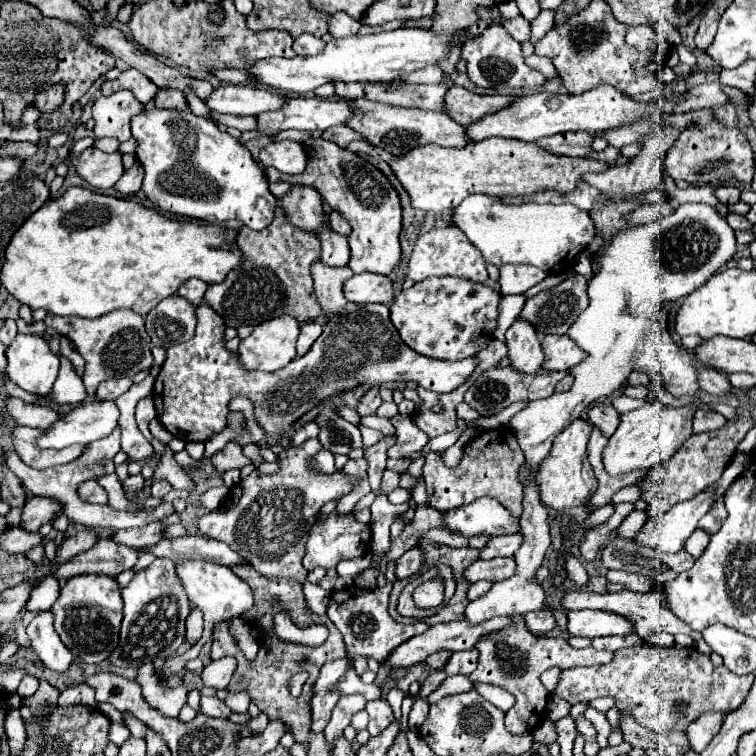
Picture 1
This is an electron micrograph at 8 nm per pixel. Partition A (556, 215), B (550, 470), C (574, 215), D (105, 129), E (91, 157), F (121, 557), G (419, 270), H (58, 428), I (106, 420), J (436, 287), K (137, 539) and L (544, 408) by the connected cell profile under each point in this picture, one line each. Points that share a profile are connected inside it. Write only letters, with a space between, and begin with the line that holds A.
A C
B
D
E
F
G
H I
J
K
L

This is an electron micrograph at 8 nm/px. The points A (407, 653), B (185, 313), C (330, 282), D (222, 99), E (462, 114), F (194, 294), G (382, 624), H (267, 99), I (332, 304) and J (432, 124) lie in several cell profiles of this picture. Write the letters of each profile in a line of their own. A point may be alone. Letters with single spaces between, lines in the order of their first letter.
A
B
C I
D H
E
F
G
J

